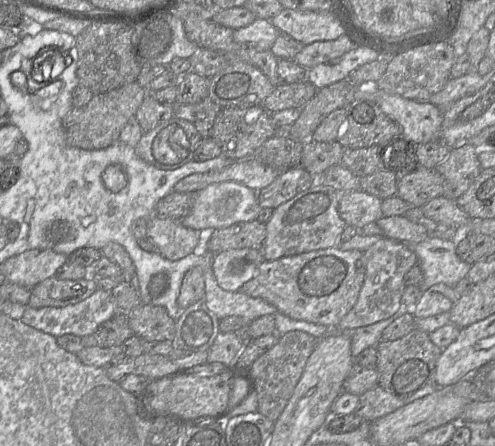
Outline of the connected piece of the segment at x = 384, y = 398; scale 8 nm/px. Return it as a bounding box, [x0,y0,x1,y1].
[355,385,404,422]

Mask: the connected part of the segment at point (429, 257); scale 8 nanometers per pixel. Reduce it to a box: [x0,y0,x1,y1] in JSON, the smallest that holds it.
[410,237,472,294]

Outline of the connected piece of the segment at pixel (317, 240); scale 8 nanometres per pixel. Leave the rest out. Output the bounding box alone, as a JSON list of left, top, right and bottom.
[262,180,346,260]

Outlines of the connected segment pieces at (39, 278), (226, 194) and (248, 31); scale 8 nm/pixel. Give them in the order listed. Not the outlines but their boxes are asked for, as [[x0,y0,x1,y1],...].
[[2,249,68,289],[181,181,261,233],[234,18,280,50]]

